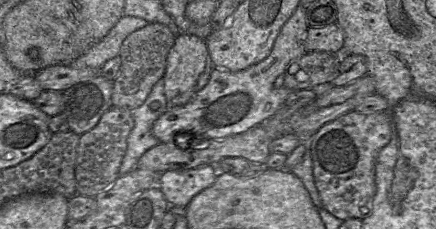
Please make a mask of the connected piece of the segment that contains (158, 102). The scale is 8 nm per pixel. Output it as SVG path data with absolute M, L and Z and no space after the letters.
M159 79L145 101L131 111L133 127L127 138L127 149L122 159L119 176L135 169L139 158L160 141L152 134L154 122L167 110L164 80Z

